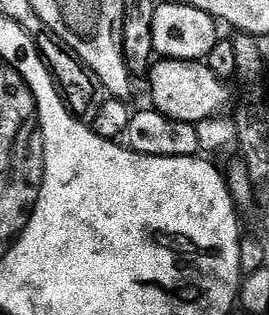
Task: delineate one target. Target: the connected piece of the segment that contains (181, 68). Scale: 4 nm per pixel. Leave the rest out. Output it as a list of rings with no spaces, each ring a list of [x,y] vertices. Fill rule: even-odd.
[[[156,59],[150,67],[150,78],[154,111],[165,114],[177,122],[197,125],[203,119],[218,117],[224,111],[222,108],[231,100],[227,84],[219,79],[205,62],[198,60]]]

